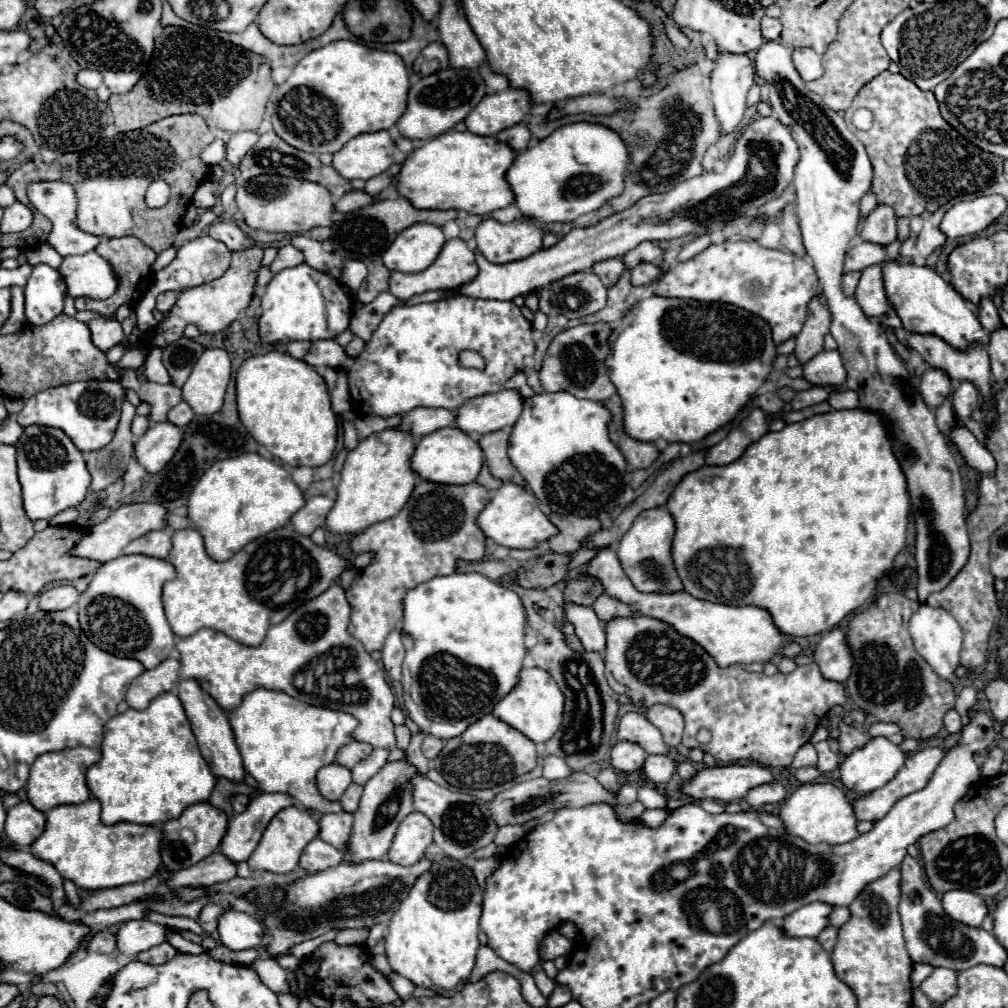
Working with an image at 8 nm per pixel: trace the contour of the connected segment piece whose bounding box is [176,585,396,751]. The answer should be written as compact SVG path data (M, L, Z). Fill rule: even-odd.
M332 585L320 597L292 611L282 623L272 625L258 647L242 645L214 629L200 629L176 643L180 653L180 679L196 679L224 711L236 709L240 699L258 687L284 691L310 705L346 711L360 721L352 733L356 741L390 751L396 747L394 723L390 719L396 697L386 683L384 669L348 633L348 619L350 605L344 589ZM362 689L370 693L366 701L360 699Z

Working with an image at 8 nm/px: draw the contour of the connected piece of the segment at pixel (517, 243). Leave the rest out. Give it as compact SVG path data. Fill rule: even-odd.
M484 219L476 229L478 251L492 263L510 263L526 259L542 247L544 231L528 219L500 223Z

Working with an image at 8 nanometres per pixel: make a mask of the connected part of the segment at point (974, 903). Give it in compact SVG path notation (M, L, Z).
M948 891L942 897L942 905L952 919L968 927L980 927L988 913L986 903L972 891Z

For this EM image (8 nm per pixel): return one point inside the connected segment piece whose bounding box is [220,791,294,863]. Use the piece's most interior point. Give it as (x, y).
(244, 831)

